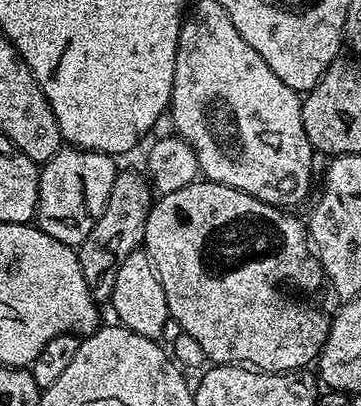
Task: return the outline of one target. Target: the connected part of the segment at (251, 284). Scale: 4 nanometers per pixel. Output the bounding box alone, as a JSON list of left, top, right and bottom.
[142,178,331,372]

